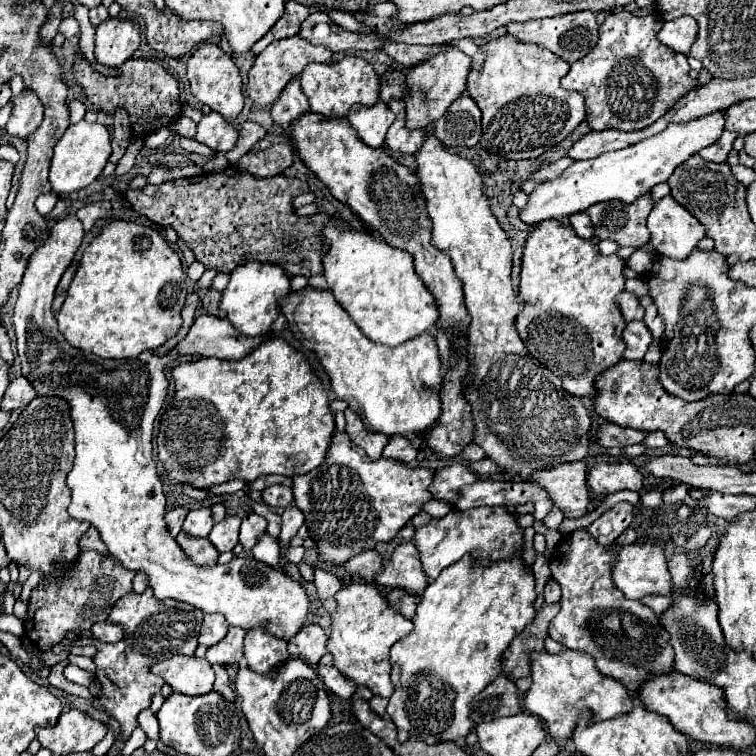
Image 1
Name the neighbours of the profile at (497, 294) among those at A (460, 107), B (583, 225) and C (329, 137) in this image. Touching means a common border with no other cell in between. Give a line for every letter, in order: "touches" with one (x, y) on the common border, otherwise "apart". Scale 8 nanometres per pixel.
A: touches (440, 141)
B: apart
C: touches (443, 251)

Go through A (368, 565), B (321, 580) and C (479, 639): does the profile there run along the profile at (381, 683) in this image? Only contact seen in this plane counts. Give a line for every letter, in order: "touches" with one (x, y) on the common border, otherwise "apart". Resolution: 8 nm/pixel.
A: touches (366, 582)
B: touches (336, 601)
C: touches (390, 661)

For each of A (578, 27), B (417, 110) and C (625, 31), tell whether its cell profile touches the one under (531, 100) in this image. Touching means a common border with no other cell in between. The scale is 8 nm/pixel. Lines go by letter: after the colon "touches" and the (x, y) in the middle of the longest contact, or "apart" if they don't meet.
A: touches (540, 46)
B: touches (467, 79)
C: touches (574, 90)

